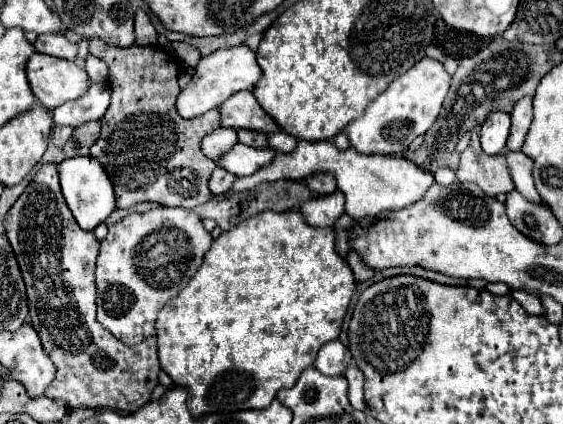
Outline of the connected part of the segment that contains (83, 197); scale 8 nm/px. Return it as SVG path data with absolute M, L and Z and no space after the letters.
M92 156L66 158L58 164L58 172L60 172L62 194L80 228L92 230L94 226L106 222L106 218L116 210L116 196L114 196L112 182L108 180L104 168Z

